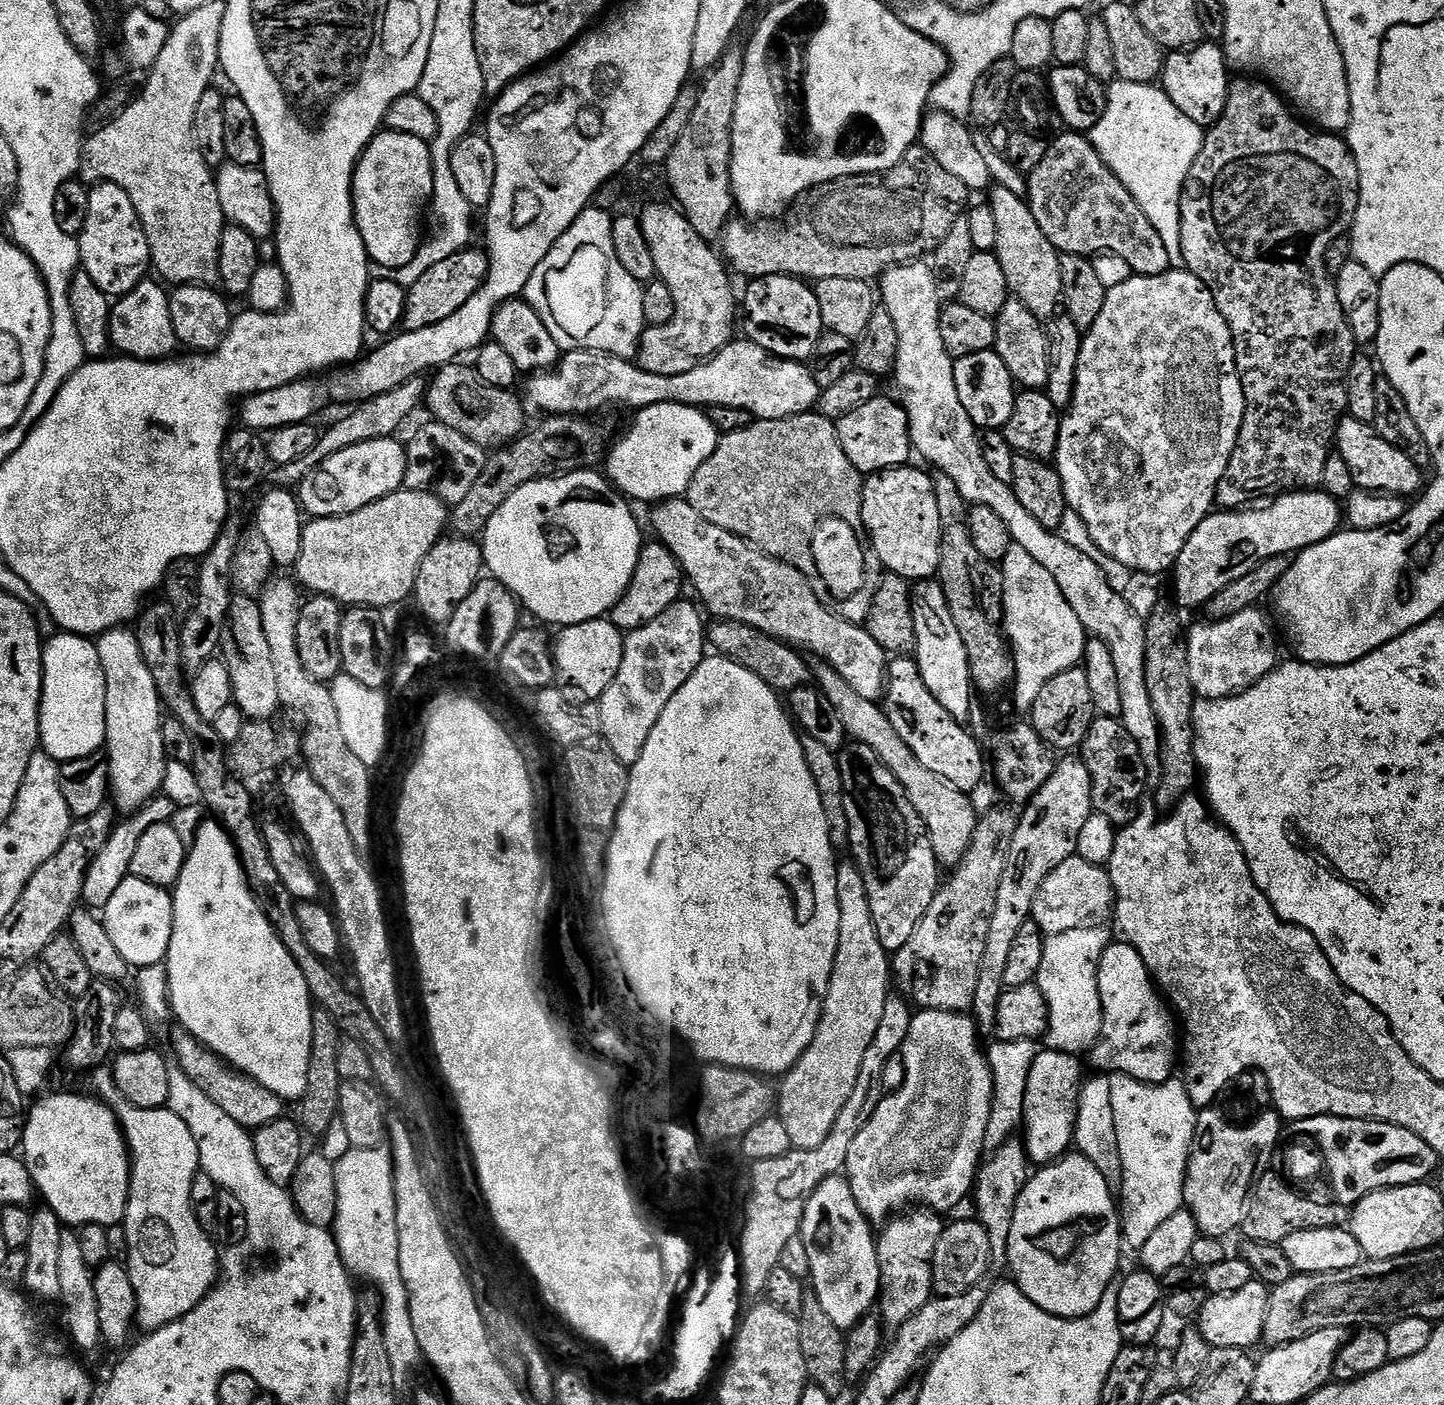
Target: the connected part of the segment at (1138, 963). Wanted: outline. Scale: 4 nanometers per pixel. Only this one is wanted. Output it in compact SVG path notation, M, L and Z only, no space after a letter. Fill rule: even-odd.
M1110 943L1101 955L1097 970L1103 1020L1100 1036L1090 1050L1096 1067L1093 1069L1104 1074L1121 1072L1135 1080L1164 1084L1174 1076L1172 1063L1178 1060L1178 1028L1138 950L1130 943L1119 943Z

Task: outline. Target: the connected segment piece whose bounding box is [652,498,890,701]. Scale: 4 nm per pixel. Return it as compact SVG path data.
M687 499L662 500L653 508L656 508L652 512L655 539L665 544L670 554L674 554L690 588L700 595L699 603L709 617L712 615L716 620L733 620L746 626L754 626L754 630L762 630L775 640L781 640L783 644L791 644L793 648L805 653L813 652L813 657L825 660L831 668L838 670L838 674L842 674L846 683L856 693L862 694L862 698L879 701L883 697L888 679L889 657L882 650L882 646L878 646L878 642L870 638L867 627L851 624L836 615L831 607L827 608L816 597L816 592L812 589L813 581L809 577L794 570L794 566L766 555L762 549L749 544L741 536L730 534L730 530L722 530L722 526L706 522L706 518L702 518L702 514L698 514L698 510L694 510L694 506L690 506Z

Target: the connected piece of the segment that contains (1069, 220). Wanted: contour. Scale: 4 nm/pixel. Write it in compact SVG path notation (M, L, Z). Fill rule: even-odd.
M1064 130L1049 143L1046 158L1034 171L1027 173L1028 191L1026 199L1042 234L1050 238L1057 252L1061 254L1078 254L1079 256L1099 256L1107 254L1122 258L1126 266L1137 276L1153 276L1162 274L1172 268L1170 254L1166 254L1166 242L1162 242L1162 234L1154 230L1150 218L1142 214L1142 206L1134 202L1134 194L1118 182L1114 170L1106 166L1106 162L1098 154L1091 139L1087 135L1071 130Z

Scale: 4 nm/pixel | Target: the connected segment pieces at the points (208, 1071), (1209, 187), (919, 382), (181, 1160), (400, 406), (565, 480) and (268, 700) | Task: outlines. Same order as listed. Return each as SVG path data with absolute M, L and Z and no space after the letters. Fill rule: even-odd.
M176 1030L172 1036L171 1055L194 1082L194 1086L198 1086L202 1094L207 1094L225 1114L230 1114L230 1118L234 1118L234 1122L242 1127L255 1130L285 1115L286 1101L283 1096L274 1094L274 1090L266 1090L266 1086L262 1086L254 1078L236 1071L221 1056L215 1056L204 1044L198 1043L190 1033Z
M1240 74L1229 83L1228 101L1226 102L1226 110L1222 114L1222 118L1218 118L1218 122L1207 129L1204 134L1204 145L1198 154L1198 158L1194 158L1194 166L1190 166L1190 174L1186 174L1186 182L1182 186L1182 194L1180 195L1180 217L1182 218L1182 258L1184 259L1184 268L1192 272L1212 291L1214 302L1218 306L1218 310L1222 314L1222 318L1226 318L1226 322L1230 326L1230 334L1234 342L1234 350L1236 351L1236 365L1238 366L1238 374L1242 382L1242 390L1244 391L1244 421L1240 427L1238 434L1238 442L1234 446L1234 454L1230 454L1230 462L1226 466L1226 474L1222 474L1222 482L1218 482L1218 490L1216 491L1216 504L1224 510L1240 510L1245 506L1251 505L1252 500L1259 492L1272 492L1271 494L1283 494L1289 490L1316 490L1322 485L1322 470L1326 470L1326 458L1333 455L1334 441L1336 438L1336 425L1340 422L1340 417L1348 411L1348 395L1346 394L1346 382L1348 380L1348 371L1350 370L1350 362L1358 354L1358 341L1354 335L1353 325L1348 322L1348 315L1342 310L1342 302L1336 293L1335 279L1330 275L1328 267L1324 259L1326 258L1326 250L1330 246L1330 242L1334 242L1340 236L1345 235L1351 229L1356 211L1358 210L1358 202L1360 201L1360 183L1358 182L1358 162L1354 158L1354 154L1350 150L1347 139L1343 135L1333 134L1323 130L1317 130L1315 127L1309 126L1289 105L1283 96L1272 87L1271 84L1259 79L1249 78L1247 75Z
M913 262L888 269L879 277L878 296L890 318L894 318L894 326L898 330L894 381L904 395L902 403L908 415L908 429L915 455L929 460L936 472L950 477L969 505L990 506L994 514L1006 522L1012 543L1022 546L1022 550L1026 550L1034 562L1050 570L1050 578L1058 582L1058 590L1062 590L1066 602L1070 602L1070 610L1078 614L1078 622L1082 622L1085 633L1106 642L1110 648L1122 693L1122 710L1118 719L1126 726L1130 738L1138 742L1141 756L1155 757L1160 747L1160 727L1154 718L1154 706L1150 706L1150 694L1146 694L1144 620L1130 610L1122 593L1110 588L1099 559L1070 546L1059 531L1042 526L1042 522L1030 518L1030 513L1012 493L1012 485L998 482L998 478L990 474L990 466L986 466L986 458L982 458L976 423L970 414L966 414L966 406L962 406L962 398L958 398L958 386L954 386L954 358L946 350L946 342L942 342L942 302L934 290L931 267L924 262Z
M101 1066L91 1073L95 1095L113 1109L124 1139L128 1142L130 1157L130 1175L128 1177L128 1209L122 1221L128 1239L126 1267L130 1282L134 1282L134 1294L138 1298L136 1324L144 1327L145 1333L182 1318L194 1306L203 1302L204 1297L216 1287L222 1271L221 1257L216 1257L216 1248L212 1245L213 1237L205 1232L203 1226L194 1218L190 1202L190 1186L200 1171L198 1142L190 1134L190 1126L178 1118L166 1106L162 1108L139 1108L125 1101L116 1089L116 1081L107 1067Z
M416 377L403 383L386 394L375 396L374 399L359 403L348 416L334 423L325 433L319 435L311 450L307 451L297 462L277 465L268 476L269 483L279 488L291 489L297 487L306 478L306 474L316 469L339 450L358 442L389 439L396 434L396 430L404 420L421 404L427 395L427 381L423 377Z
M596 470L566 472L531 481L502 502L483 530L487 571L502 581L527 611L529 608L538 619L545 620L540 621L545 625L567 626L607 617L626 586L630 586L630 578L634 578L642 547L640 524L632 513L633 505L617 491L607 475L598 473Z
M233 595L222 626L219 655L229 670L235 707L240 707L248 720L272 720L275 712L280 712L282 707L278 698L273 655L270 654L269 642L262 627L259 603L253 597Z

